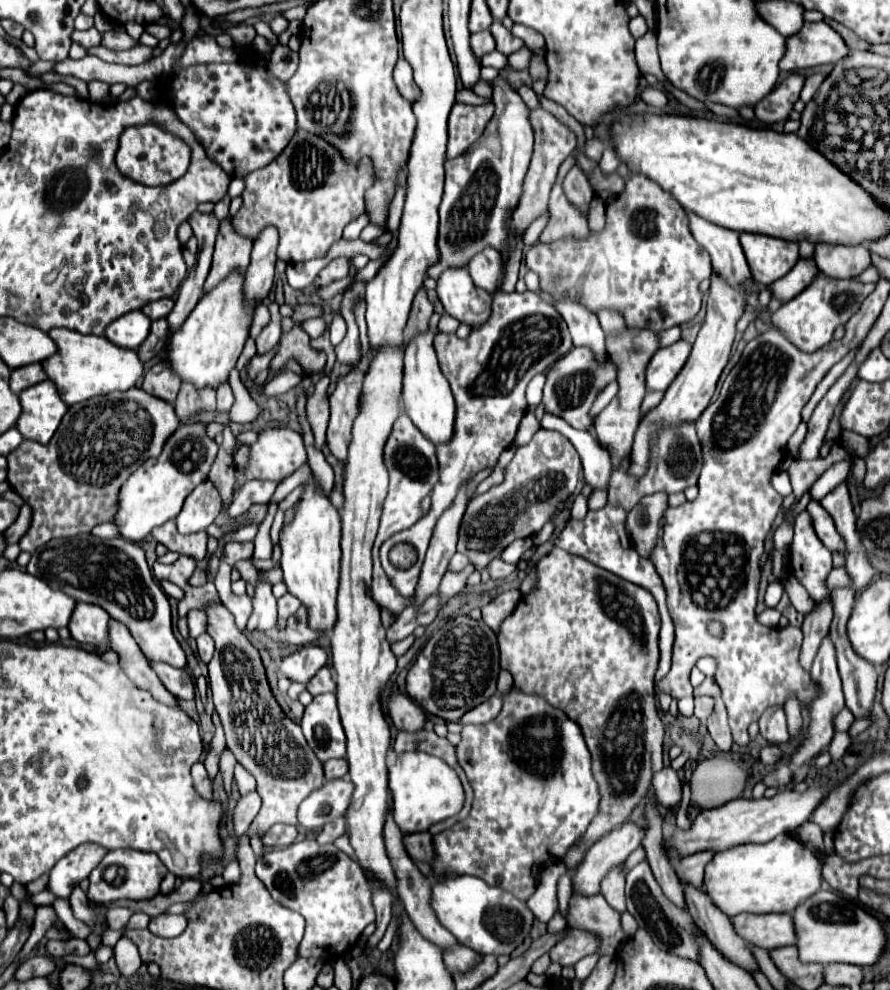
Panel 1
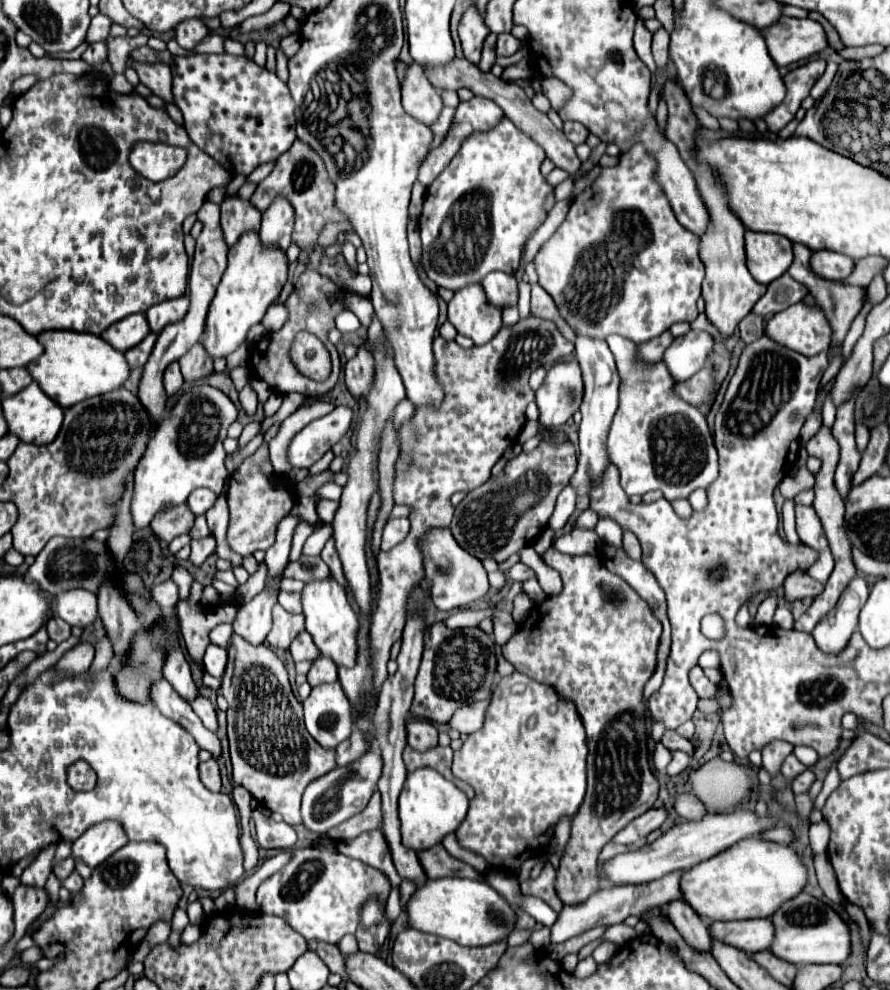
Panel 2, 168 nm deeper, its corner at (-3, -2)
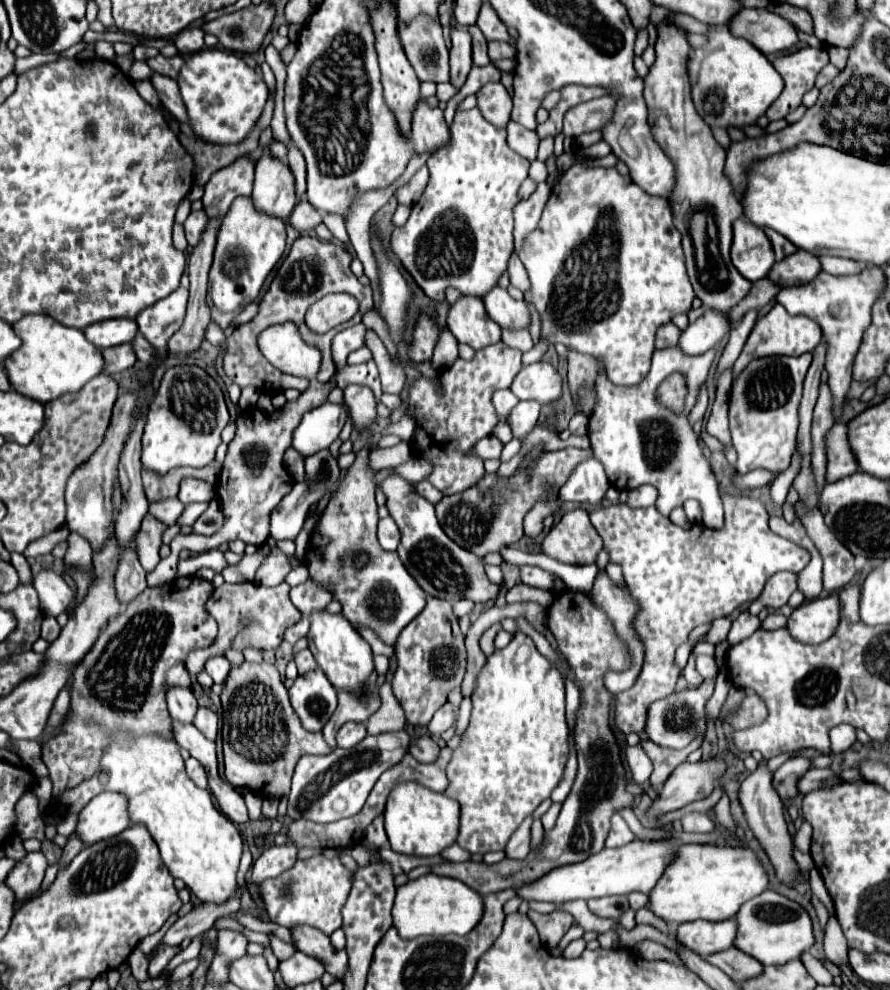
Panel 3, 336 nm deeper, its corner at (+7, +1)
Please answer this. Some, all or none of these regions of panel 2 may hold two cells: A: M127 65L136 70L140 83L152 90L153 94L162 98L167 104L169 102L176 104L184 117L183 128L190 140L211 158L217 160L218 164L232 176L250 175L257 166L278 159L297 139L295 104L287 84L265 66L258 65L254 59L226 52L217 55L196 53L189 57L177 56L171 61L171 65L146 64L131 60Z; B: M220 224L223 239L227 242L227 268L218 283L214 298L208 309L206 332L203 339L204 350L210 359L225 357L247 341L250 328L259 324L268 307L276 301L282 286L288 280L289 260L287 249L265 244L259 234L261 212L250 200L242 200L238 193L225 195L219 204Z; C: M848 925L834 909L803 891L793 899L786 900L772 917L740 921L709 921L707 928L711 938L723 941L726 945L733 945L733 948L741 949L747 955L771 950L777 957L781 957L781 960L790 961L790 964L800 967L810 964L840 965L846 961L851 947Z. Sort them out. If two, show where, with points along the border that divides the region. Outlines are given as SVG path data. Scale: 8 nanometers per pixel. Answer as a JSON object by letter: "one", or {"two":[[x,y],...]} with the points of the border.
{"A":{"two":[[170,65],[172,79],[170,91],[174,102]]},"B":{"two":[[257,232],[247,230],[229,247]]},"C":{"two":[[768,919],[772,922],[773,926],[773,938],[768,949]]}}

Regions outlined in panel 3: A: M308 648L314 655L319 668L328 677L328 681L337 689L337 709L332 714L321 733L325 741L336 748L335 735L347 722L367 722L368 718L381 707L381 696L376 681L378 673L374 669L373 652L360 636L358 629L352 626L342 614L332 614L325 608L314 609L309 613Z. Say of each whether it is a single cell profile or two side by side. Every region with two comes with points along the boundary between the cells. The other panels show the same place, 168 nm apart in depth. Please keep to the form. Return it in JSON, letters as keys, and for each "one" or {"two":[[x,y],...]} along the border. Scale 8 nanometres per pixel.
{"A":{"two":[[374,670],[364,682],[364,691],[361,695],[343,689],[337,691]]}}

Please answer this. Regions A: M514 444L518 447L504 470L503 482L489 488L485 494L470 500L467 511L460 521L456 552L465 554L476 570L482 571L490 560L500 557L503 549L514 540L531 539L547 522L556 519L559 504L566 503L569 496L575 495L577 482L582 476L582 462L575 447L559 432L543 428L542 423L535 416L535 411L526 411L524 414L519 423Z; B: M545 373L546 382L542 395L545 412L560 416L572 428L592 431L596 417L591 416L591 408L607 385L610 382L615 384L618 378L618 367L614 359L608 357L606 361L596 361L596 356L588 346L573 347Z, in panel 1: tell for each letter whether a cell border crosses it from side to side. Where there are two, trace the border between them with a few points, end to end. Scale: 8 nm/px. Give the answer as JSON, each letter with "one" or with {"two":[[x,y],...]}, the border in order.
{"A":{"two":[[542,427],[526,443],[518,447]]},"B":"one"}

